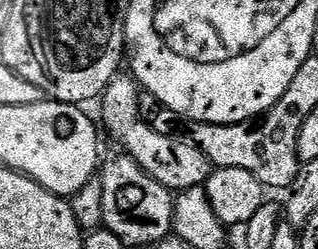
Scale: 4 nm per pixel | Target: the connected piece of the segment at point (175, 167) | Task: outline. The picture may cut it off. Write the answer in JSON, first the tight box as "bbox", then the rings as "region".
{"bbox":[100,75,212,191],"region":[[[125,75],[115,77],[100,98],[103,121],[101,124],[103,126],[106,124],[110,128],[111,135],[126,148],[123,150],[167,189],[181,191],[205,186],[206,180],[211,175],[212,166],[204,155],[204,151],[200,151],[193,143],[185,139],[156,131],[149,120],[146,122],[138,114],[138,108],[142,105],[138,93],[140,94],[140,85],[135,78],[133,81]]]}

